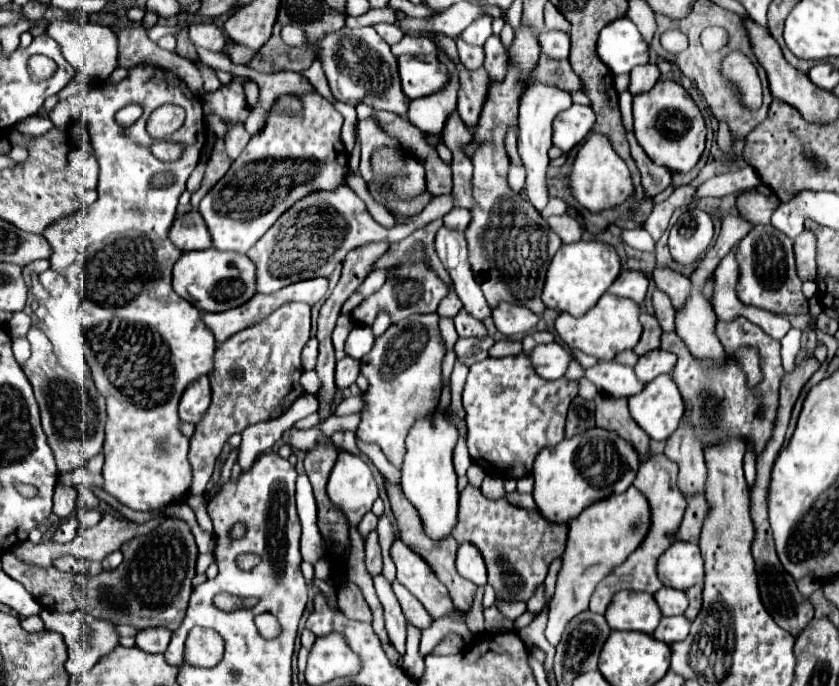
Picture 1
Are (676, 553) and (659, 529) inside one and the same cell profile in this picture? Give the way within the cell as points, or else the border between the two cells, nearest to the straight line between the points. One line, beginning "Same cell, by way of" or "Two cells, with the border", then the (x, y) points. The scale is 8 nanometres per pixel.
Two cells, with the border (663, 586), (657, 574), (657, 564), (660, 555), (677, 540)

